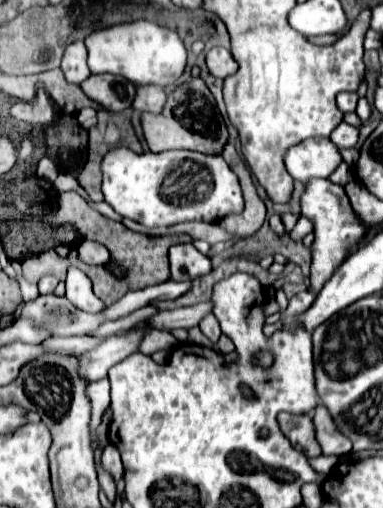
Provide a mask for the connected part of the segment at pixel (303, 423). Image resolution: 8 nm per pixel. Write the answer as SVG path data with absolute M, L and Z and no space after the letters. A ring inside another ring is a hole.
M279 413L279 425L283 435L291 441L291 445L305 453L307 457L321 455L321 447L317 445L315 439L315 429L313 429L313 417L309 414L292 415L291 413Z

